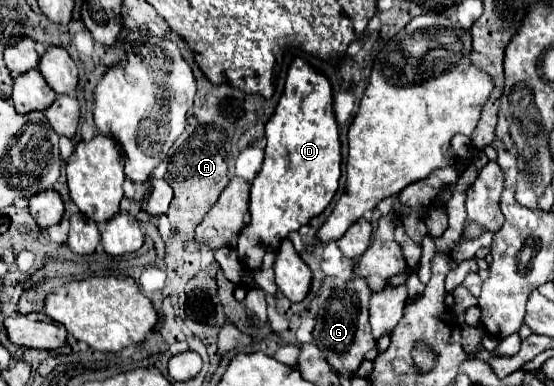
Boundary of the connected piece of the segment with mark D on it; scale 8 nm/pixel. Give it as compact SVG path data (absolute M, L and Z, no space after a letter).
M295 59L287 73L283 97L267 123L267 147L263 169L251 183L251 225L249 237L239 237L237 253L245 259L245 269L261 267L265 247L277 251L291 231L307 225L331 203L341 177L341 143L333 113L331 85L307 61Z

